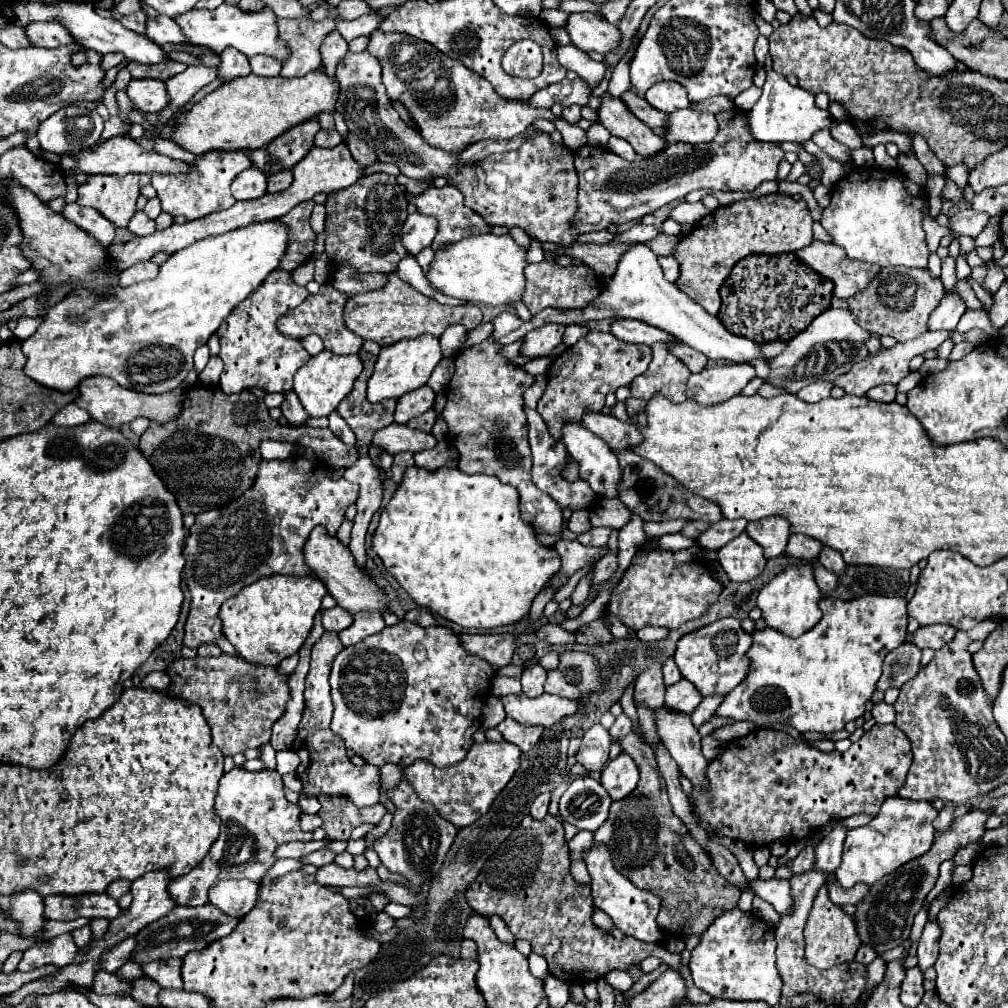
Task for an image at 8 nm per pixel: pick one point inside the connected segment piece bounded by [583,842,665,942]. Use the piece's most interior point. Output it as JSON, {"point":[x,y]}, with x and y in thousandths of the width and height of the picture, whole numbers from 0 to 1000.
{"point":[628,904]}

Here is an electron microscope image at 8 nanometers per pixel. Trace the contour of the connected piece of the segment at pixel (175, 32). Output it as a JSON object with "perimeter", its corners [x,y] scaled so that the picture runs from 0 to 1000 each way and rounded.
{"perimeter":[[[158,16],[158,18],[148,18],[146,22],[146,36],[154,42],[154,44],[189,44],[186,40],[186,36],[180,32],[178,24],[166,16]]]}

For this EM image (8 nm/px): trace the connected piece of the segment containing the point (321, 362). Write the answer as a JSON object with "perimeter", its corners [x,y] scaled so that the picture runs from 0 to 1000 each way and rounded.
{"perimeter":[[[316,349],[314,353],[309,353],[309,357],[295,367],[291,375],[291,387],[295,389],[303,409],[307,413],[326,413],[328,407],[334,405],[334,401],[348,389],[348,383],[352,375],[358,371],[360,361],[356,353],[334,353],[330,349]]]}

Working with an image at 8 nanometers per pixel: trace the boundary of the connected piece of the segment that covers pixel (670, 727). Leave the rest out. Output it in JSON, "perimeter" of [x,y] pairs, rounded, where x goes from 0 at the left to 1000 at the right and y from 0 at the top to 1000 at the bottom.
{"perimeter":[[[660,702],[650,706],[652,728],[662,740],[674,766],[693,784],[701,784],[703,754],[695,748],[695,730],[682,708],[668,708]]]}

